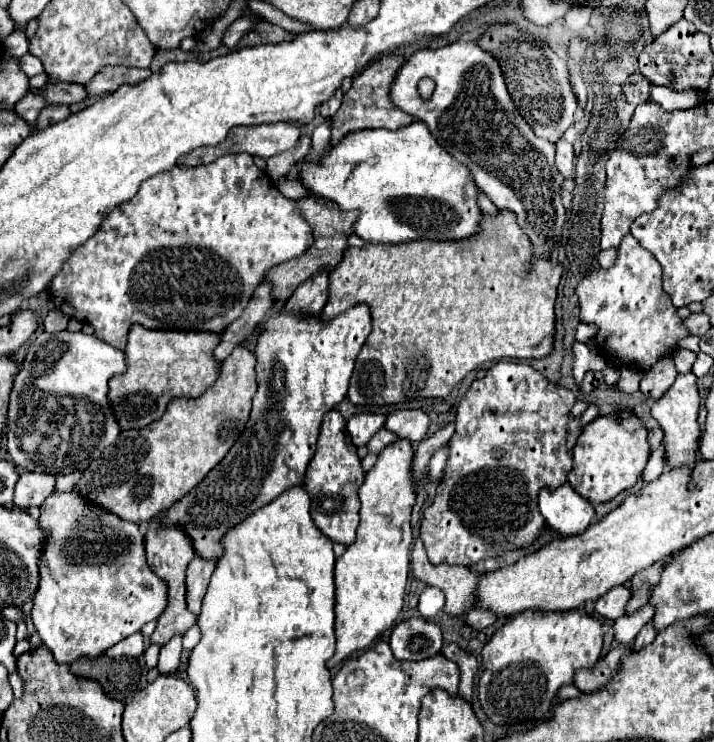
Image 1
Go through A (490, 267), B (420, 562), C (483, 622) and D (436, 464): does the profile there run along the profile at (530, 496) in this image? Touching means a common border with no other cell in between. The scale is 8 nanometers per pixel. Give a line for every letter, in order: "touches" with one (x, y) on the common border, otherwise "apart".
A: touches (510, 359)
B: touches (440, 563)
C: apart
D: touches (445, 463)

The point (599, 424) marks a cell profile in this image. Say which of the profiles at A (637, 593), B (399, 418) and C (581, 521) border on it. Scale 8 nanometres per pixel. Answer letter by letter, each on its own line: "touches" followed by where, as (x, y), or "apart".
A: apart
B: apart
C: touches (579, 494)

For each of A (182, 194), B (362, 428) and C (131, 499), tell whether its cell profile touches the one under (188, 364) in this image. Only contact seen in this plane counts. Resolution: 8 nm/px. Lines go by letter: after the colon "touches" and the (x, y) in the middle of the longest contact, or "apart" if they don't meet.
A: touches (166, 329)
B: apart
C: touches (176, 397)

